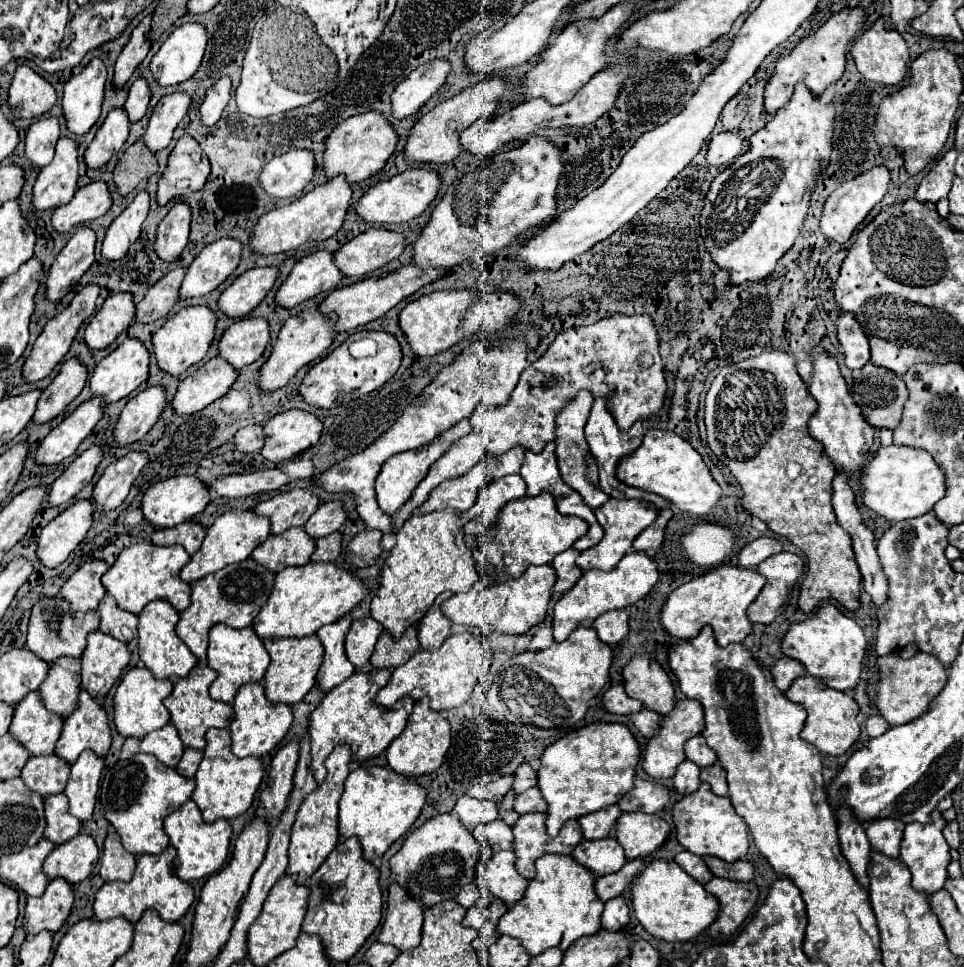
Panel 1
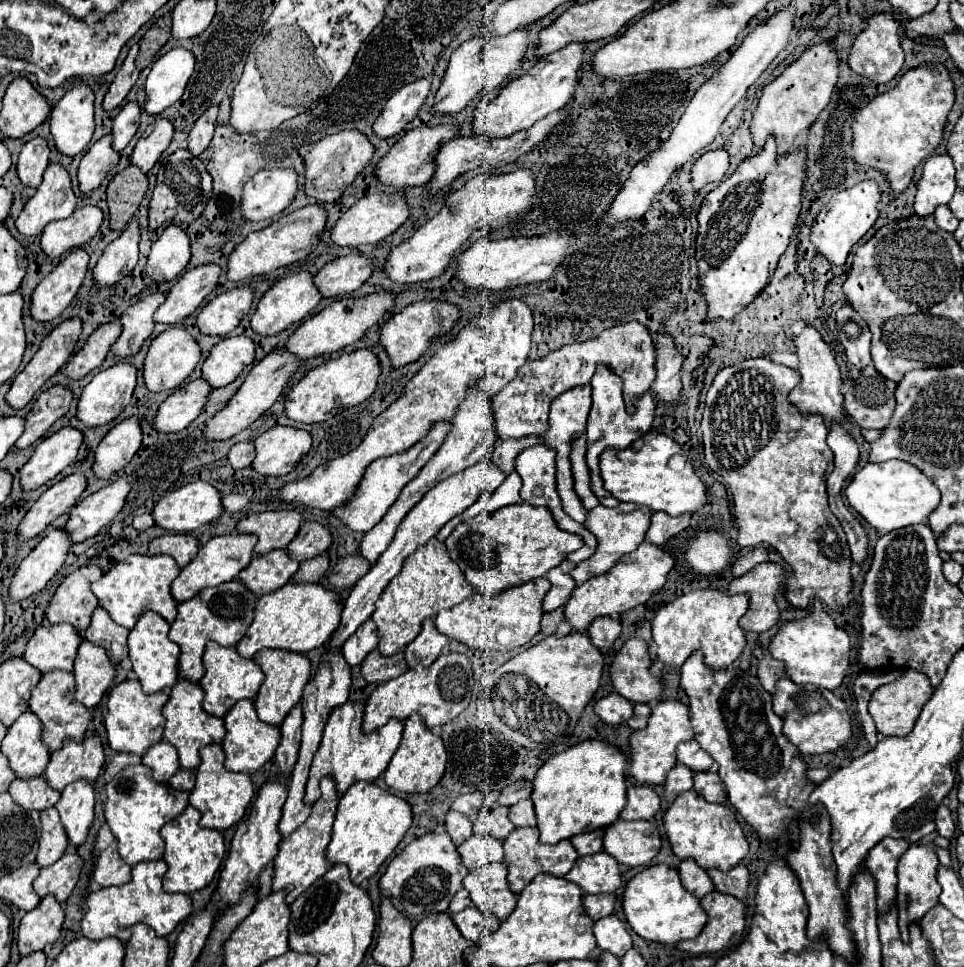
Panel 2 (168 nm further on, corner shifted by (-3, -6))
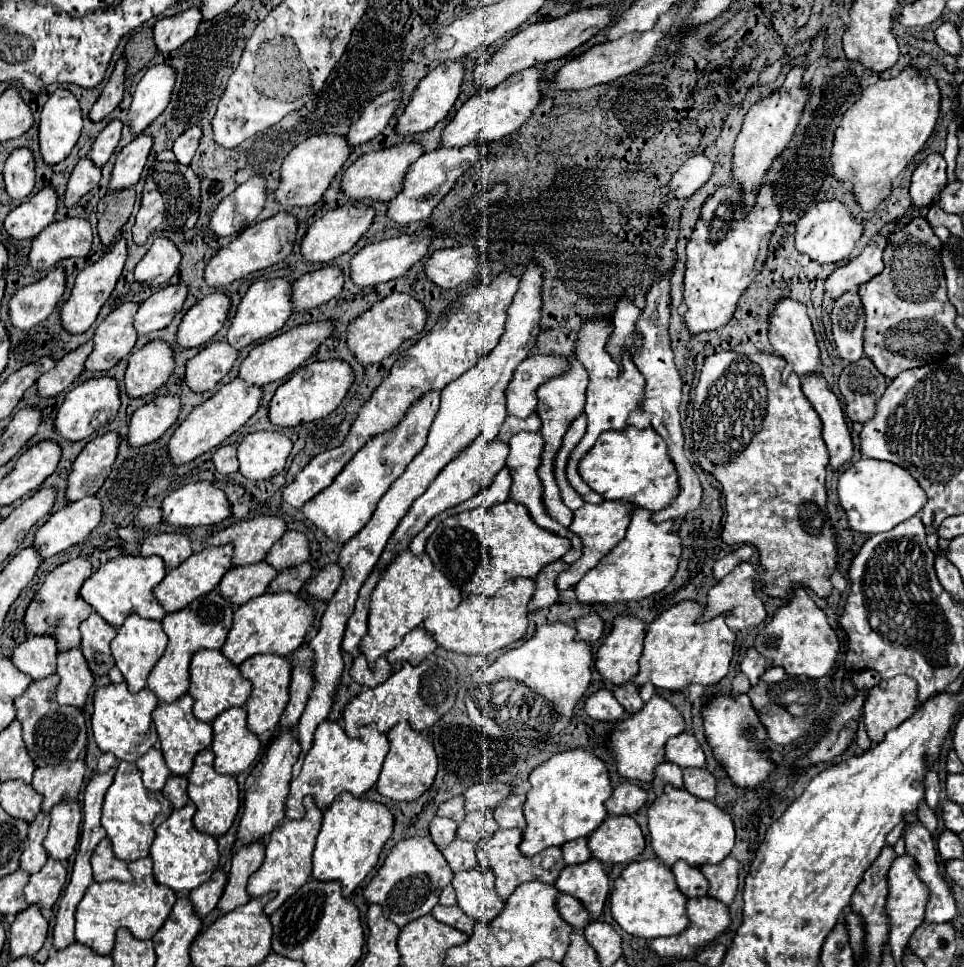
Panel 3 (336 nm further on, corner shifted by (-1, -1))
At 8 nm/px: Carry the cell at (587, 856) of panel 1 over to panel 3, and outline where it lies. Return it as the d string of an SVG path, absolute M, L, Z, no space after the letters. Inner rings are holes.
M590 858L584 864L566 866L560 874L560 878L554 884L560 892L574 896L576 900L586 906L590 914L590 922L600 920L602 908L610 890L608 876L604 872L604 866L600 860Z

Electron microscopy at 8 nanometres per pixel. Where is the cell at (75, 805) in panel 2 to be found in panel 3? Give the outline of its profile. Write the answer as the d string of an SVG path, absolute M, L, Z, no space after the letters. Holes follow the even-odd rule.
M62 802L58 806L54 806L54 810L50 812L50 830L44 838L44 850L48 854L48 858L54 860L68 860L72 856L72 852L76 850L78 838L80 838L80 806L78 802Z

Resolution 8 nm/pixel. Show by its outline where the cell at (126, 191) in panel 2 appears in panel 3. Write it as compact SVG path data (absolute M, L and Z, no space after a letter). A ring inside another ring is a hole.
M134 188L106 194L106 198L102 198L102 202L98 204L98 210L96 210L98 236L100 236L100 244L104 252L110 248L118 230L130 218L132 206L134 206Z

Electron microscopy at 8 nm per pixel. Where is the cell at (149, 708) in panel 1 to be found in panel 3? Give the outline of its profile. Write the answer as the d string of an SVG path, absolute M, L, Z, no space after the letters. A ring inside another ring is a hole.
M108 684L94 692L94 710L92 710L92 732L98 748L102 752L112 752L118 760L136 762L154 742L152 728L152 710L158 706L158 698L154 692L146 688L130 694L126 684Z

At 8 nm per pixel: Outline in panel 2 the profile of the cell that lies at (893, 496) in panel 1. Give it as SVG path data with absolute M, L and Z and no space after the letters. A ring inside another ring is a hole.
M900 459L868 463L852 477L844 493L850 507L858 511L872 527L876 527L880 535L926 521L934 507L940 503L938 487L934 487L934 483L930 483L930 479L918 471L918 467Z

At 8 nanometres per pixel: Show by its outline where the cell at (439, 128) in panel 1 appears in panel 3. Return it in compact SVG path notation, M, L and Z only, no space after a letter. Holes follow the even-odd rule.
M402 142L394 148L368 152L360 156L352 166L348 166L340 180L340 192L346 194L352 200L378 200L378 202L390 202L400 190L404 182L406 168L422 156L422 146L416 142Z

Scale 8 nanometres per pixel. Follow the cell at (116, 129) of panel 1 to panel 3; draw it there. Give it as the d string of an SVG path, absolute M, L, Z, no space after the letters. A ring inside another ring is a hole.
M84 158L76 164L76 168L72 170L72 176L66 184L66 192L64 192L64 206L72 208L86 192L90 192L96 184L100 182L100 168L96 168L92 164L90 158Z

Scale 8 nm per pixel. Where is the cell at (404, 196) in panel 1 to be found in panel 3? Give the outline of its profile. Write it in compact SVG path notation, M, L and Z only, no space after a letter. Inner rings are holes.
M350 202L350 204L342 206L342 208L336 208L332 212L326 212L304 234L302 244L300 244L302 260L304 262L330 262L330 260L338 258L340 254L348 252L362 238L362 234L372 224L372 218L374 218L374 208L366 206L364 202L360 202L360 204Z

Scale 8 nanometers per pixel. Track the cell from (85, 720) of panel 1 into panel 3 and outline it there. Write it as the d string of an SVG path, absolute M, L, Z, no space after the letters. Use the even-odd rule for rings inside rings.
M84 760L36 768L32 788L36 788L36 792L42 794L44 798L42 812L48 814L56 804L60 804L66 798L76 800L84 780L84 770L86 770Z

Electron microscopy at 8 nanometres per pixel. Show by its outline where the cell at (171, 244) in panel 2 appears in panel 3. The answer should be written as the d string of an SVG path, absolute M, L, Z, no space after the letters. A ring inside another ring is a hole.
M156 238L148 248L146 256L136 264L134 278L136 282L152 288L164 286L176 274L180 258L182 256L178 248L170 240Z

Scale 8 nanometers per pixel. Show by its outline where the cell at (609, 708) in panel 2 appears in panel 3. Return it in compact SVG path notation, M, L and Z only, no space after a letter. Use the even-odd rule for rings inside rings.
M606 688L594 692L592 696L586 698L584 710L586 710L586 714L590 718L602 720L602 722L616 722L624 714L624 708L618 704L614 694L610 690L606 690Z

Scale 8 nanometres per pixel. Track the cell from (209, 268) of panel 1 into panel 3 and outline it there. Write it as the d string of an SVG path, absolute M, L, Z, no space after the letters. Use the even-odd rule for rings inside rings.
M180 282L178 286L164 286L156 290L148 300L144 300L134 316L134 330L138 332L138 336L166 328L180 312L186 296L188 288Z

